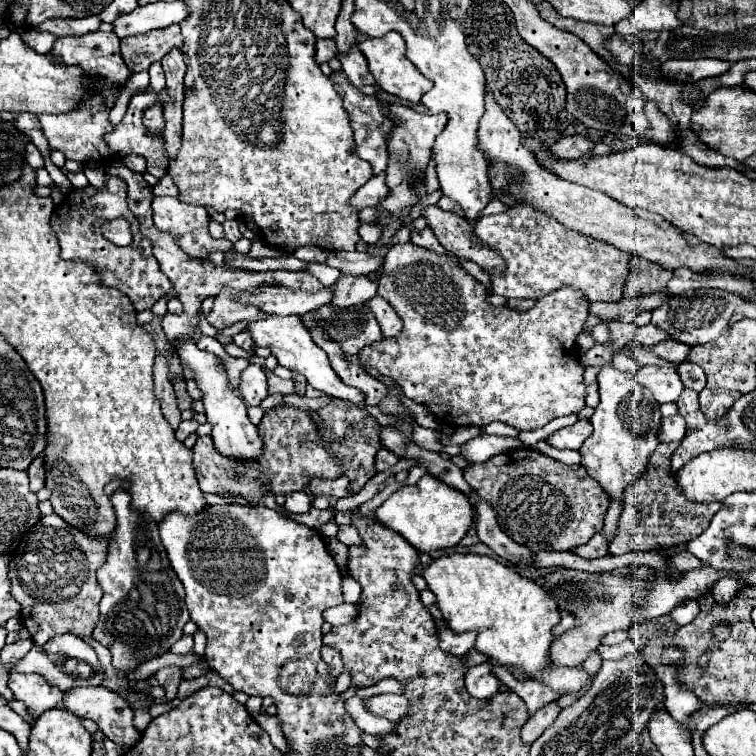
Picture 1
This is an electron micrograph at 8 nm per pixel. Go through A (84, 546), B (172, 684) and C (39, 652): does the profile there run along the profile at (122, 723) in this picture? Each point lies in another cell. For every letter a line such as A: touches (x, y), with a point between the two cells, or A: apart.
A: touches (114, 691)
B: apart
C: touches (82, 686)

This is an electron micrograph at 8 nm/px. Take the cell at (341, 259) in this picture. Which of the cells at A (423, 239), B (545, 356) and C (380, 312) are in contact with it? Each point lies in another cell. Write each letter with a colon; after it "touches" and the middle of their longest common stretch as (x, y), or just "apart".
A: apart
B: touches (382, 264)
C: apart

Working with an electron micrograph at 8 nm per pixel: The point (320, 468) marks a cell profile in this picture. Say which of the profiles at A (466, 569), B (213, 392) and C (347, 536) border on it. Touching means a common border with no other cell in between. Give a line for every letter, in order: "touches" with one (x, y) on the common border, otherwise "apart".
A: apart
B: touches (220, 452)
C: apart

